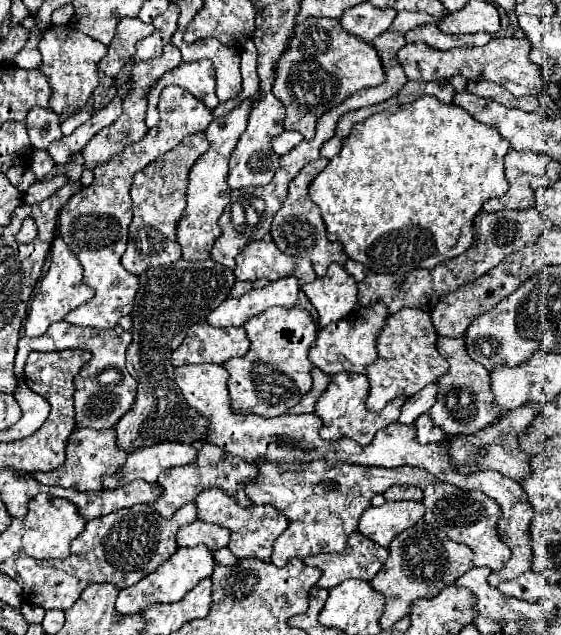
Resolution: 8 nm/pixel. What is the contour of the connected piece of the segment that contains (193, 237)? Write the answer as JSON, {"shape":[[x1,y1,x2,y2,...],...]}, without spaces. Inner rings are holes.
{"shape":[[245,100,241,106,231,110,225,118,215,118,211,126,205,130,205,136,211,146,205,154,197,158,195,166,191,168,189,186,187,186,187,208,177,226,177,242,181,244,185,260,207,260,211,254,213,242,221,236,221,228,217,220,223,214,229,202,229,194,231,194,231,188,227,186,227,170,229,170,227,162,229,162,229,154,233,152,239,136,245,130,251,102,253,100]]}

